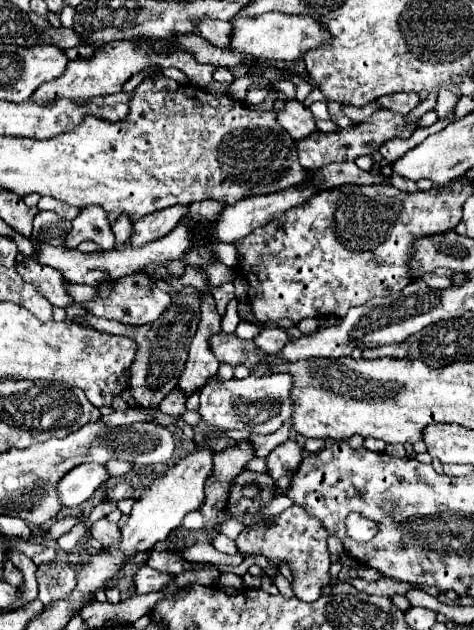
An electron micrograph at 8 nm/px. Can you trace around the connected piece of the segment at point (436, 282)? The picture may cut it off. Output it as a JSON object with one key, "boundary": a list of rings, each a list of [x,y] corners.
{"boundary":[[[426,273],[422,276],[422,279],[429,287],[432,287],[433,289],[444,289],[450,287],[452,284],[451,278],[436,275],[434,273]]]}

